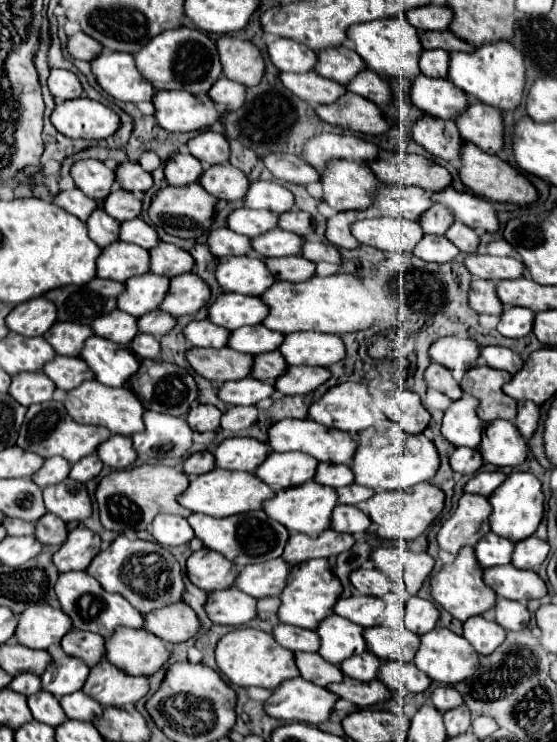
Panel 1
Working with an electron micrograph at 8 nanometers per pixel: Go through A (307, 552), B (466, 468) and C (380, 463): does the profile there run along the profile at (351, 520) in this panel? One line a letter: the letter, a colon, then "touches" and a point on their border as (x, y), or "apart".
A: touches (342, 532)
B: apart
C: apart

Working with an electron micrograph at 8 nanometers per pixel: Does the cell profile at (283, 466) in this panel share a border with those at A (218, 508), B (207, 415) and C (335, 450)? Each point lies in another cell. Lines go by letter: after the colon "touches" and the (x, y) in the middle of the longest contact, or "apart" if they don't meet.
A: touches (264, 482)
B: apart
C: touches (298, 451)

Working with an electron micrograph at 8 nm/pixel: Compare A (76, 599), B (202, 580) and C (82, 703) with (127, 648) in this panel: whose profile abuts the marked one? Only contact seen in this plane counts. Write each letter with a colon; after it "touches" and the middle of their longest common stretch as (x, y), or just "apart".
A: touches (124, 626)
B: apart
C: apart

